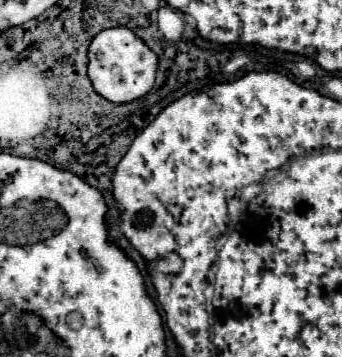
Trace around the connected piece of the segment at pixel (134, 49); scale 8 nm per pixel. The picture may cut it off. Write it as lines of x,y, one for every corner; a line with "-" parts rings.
125,26
101,30
89,46
89,78
95,92
109,102
123,104
145,96
155,84
157,64
157,54
143,42
143,38
139,38
137,34
133,34
133,30

